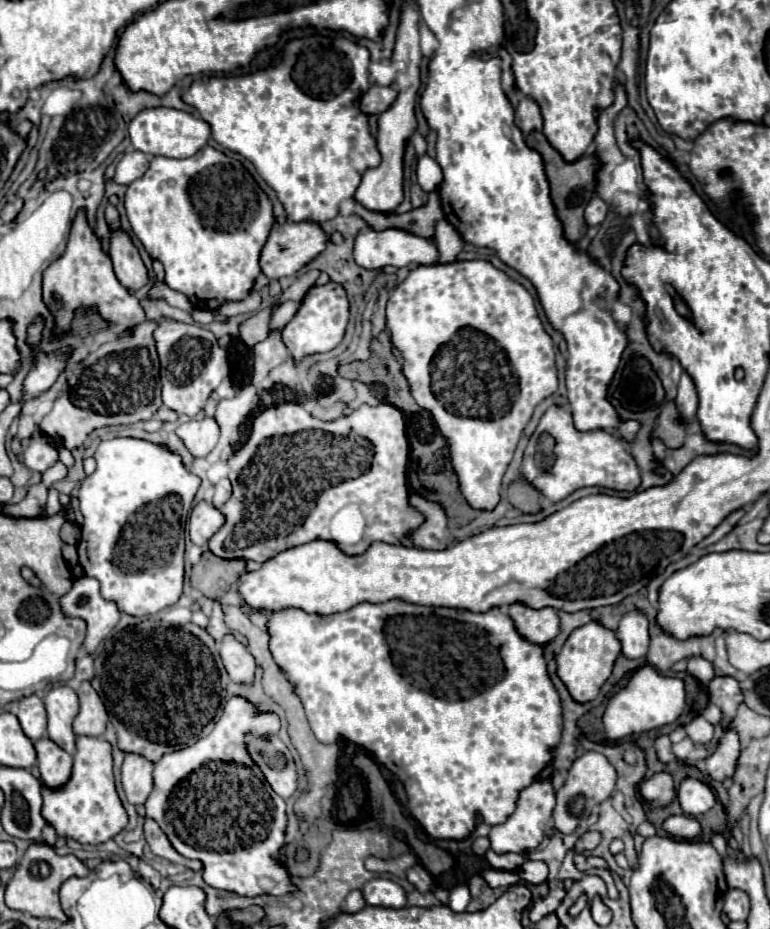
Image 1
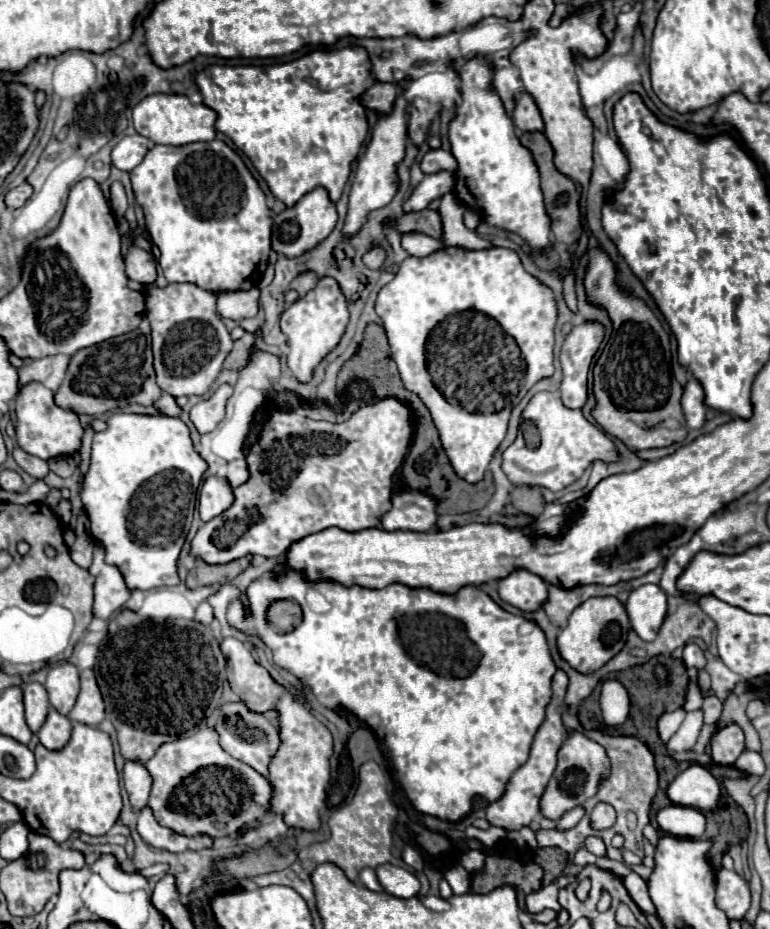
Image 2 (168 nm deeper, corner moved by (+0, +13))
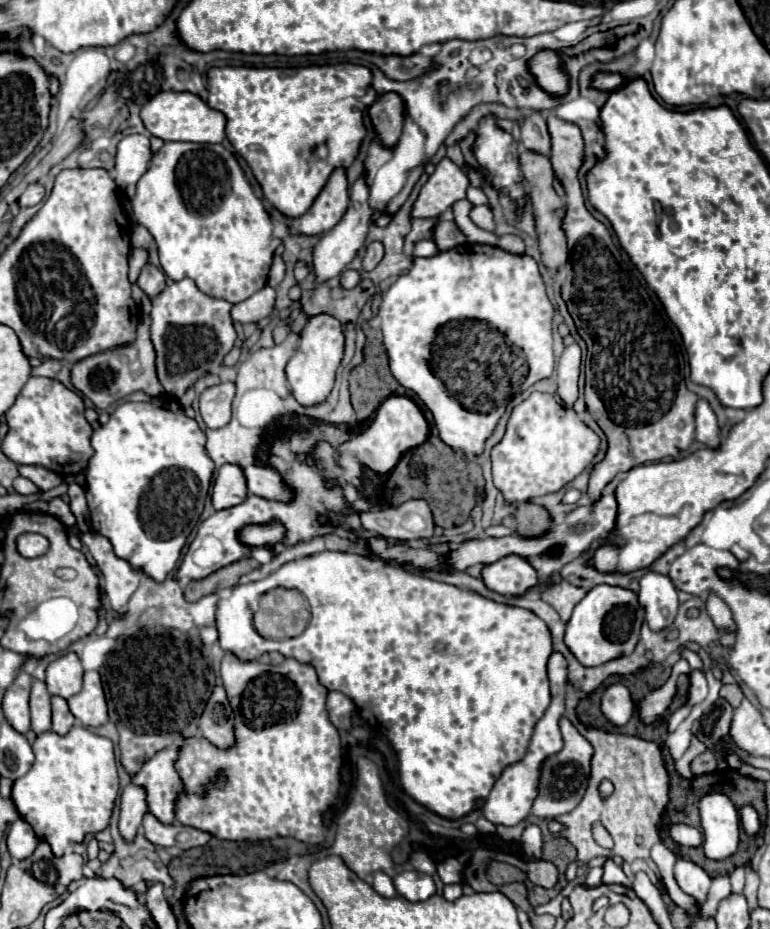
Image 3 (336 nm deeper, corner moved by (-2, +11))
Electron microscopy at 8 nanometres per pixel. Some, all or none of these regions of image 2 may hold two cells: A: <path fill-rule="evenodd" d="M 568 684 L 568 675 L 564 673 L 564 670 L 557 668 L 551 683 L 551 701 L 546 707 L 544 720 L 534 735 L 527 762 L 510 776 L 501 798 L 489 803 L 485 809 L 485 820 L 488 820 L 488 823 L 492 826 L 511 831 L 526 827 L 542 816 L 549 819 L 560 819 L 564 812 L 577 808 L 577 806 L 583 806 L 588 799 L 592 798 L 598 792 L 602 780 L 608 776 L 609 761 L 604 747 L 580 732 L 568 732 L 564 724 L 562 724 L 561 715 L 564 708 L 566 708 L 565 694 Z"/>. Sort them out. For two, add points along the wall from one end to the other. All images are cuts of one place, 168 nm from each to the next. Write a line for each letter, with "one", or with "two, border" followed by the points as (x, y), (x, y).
A: two, border (568, 732), (556, 752), (555, 767), (539, 798), (540, 816)

